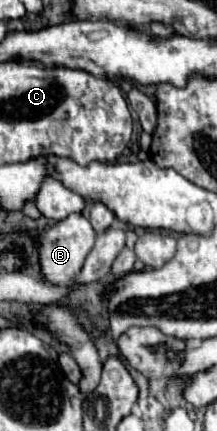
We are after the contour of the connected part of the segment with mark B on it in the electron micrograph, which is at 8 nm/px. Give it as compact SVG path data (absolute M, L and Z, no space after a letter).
M71 214L69 218L57 222L55 226L37 232L33 240L37 242L37 250L39 250L39 266L41 266L43 280L53 286L71 288L83 268L85 256L91 252L91 246L95 244L95 236L97 236L95 230L91 228L89 220L83 214Z

